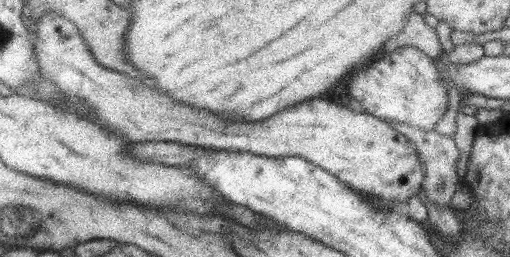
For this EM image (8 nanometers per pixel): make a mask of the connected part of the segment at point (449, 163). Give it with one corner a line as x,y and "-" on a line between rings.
391,120
387,121
387,123
389,123
391,127
395,127
401,135
405,135
420,155
426,168
422,186
425,188
425,192
427,192
429,202
435,204
435,206
449,206
453,194
461,188
461,182
459,182
459,176
457,175
459,149
457,149
453,138
441,135
437,133
437,131
427,132
420,128
415,128
415,126
411,126
411,124
397,124
397,122
391,122

